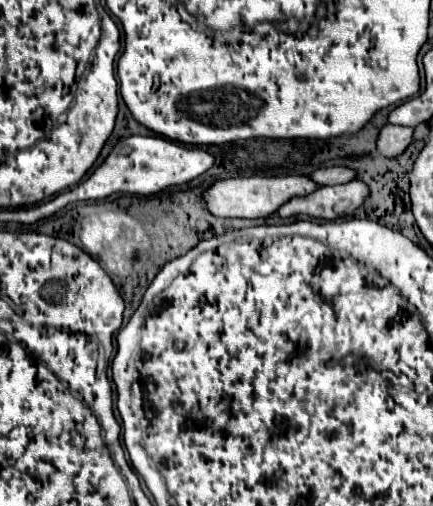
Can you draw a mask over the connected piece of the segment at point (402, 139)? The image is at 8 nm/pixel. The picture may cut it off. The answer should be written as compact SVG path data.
M385 124L377 136L377 152L387 158L403 154L403 150L413 142L413 130L405 126Z

